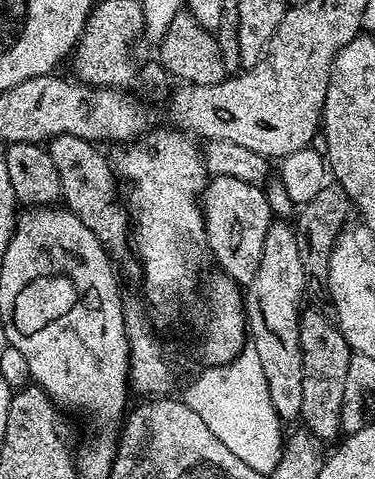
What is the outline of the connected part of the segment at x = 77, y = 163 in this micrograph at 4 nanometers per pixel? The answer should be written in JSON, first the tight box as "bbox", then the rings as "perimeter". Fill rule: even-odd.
{"bbox":[47,136,131,256],"perimeter":[[[54,136],[49,139],[47,149],[55,168],[59,168],[59,184],[64,205],[75,217],[101,241],[110,255],[116,256],[131,242],[131,218],[126,207],[117,202],[118,179],[110,161],[97,151],[98,147],[88,138]]]}

